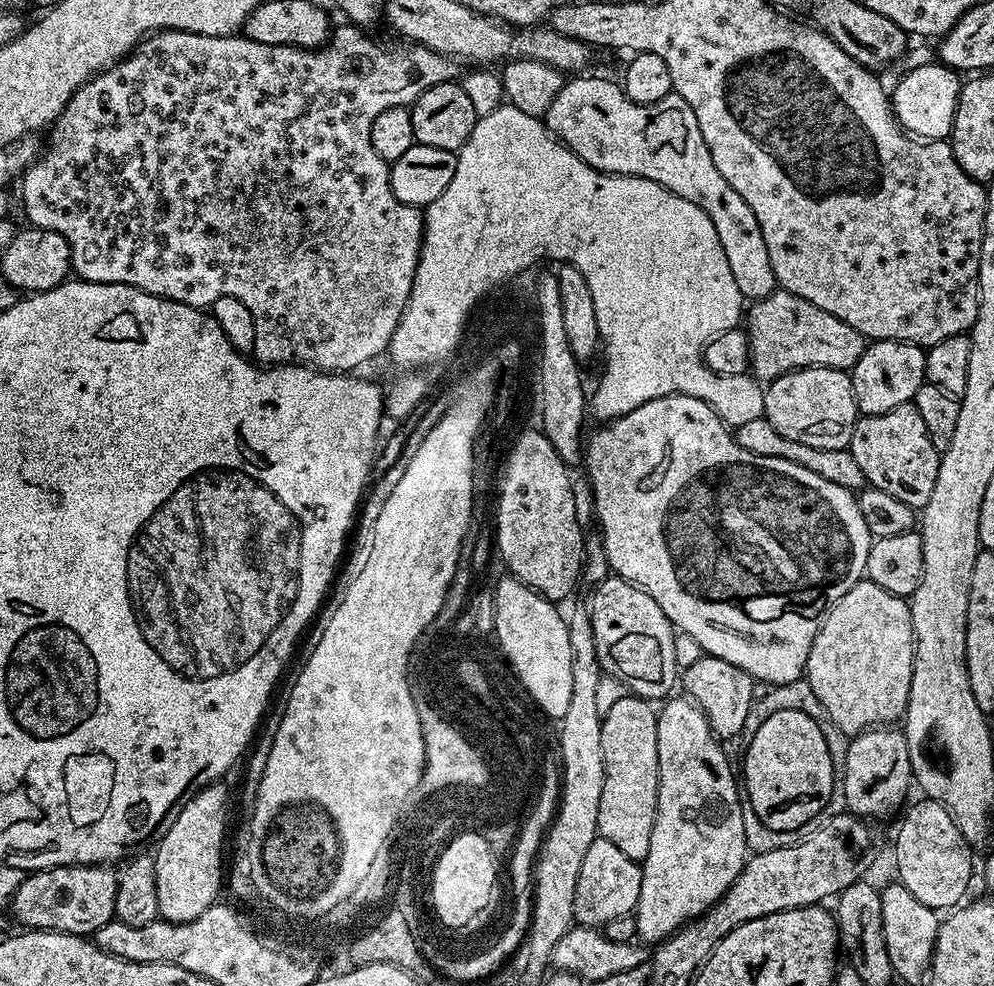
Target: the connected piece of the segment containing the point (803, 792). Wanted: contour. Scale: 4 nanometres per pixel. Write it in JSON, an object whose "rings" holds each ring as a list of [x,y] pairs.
{"rings":[[[778,710],[778,714],[770,714],[770,718],[766,718],[766,722],[762,722],[762,726],[758,730],[758,734],[754,734],[747,741],[748,749],[744,752],[744,776],[742,772],[742,786],[748,792],[750,803],[754,806],[754,811],[758,814],[758,818],[770,828],[772,831],[794,831],[806,822],[810,822],[816,814],[818,814],[831,800],[831,790],[834,786],[834,774],[832,773],[832,759],[830,758],[830,750],[826,746],[826,738],[822,738],[822,730],[817,717],[810,714],[802,714],[802,710]]]}

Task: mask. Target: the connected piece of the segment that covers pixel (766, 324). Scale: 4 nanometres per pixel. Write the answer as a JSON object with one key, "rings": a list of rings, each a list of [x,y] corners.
{"rings":[[[773,290],[769,296],[755,301],[747,309],[746,331],[748,333],[750,372],[755,379],[761,382],[771,382],[777,376],[785,376],[787,372],[794,372],[797,368],[850,370],[858,362],[858,358],[862,358],[866,347],[865,336],[858,330],[854,330],[854,326],[846,326],[846,322],[842,322],[842,318],[834,318],[834,314],[826,314],[826,310],[818,310],[818,306],[814,306],[814,302],[806,302],[806,298],[783,290]]]}

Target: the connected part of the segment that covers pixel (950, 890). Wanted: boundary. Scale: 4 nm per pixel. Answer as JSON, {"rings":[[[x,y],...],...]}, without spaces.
{"rings":[[[921,801],[903,813],[904,821],[896,832],[896,872],[900,875],[897,877],[918,902],[937,910],[952,910],[965,899],[972,880],[970,842],[938,801]]]}

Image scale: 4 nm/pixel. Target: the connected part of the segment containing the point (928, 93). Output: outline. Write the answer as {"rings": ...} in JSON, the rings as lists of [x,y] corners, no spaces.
{"rings":[[[943,62],[921,66],[900,76],[890,99],[896,122],[905,132],[923,140],[948,140],[960,97],[961,77]]]}

